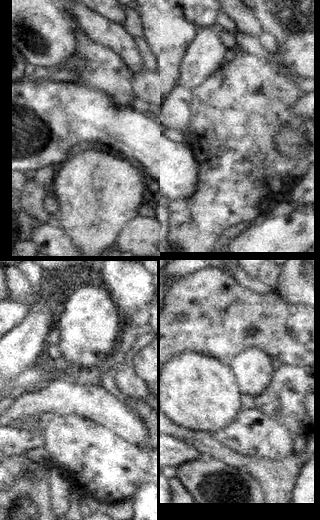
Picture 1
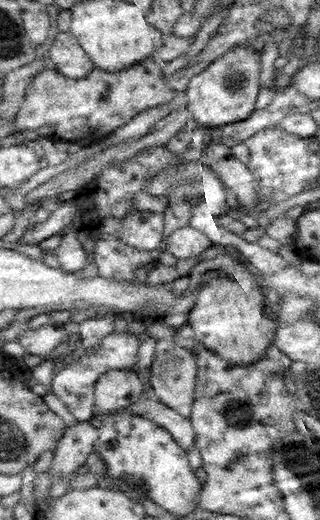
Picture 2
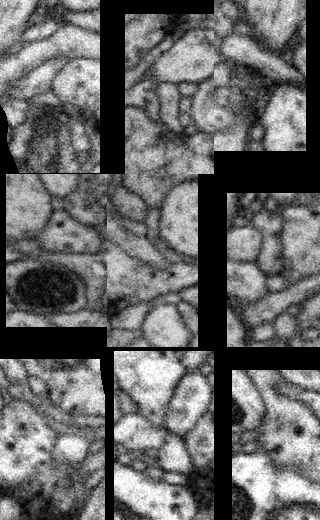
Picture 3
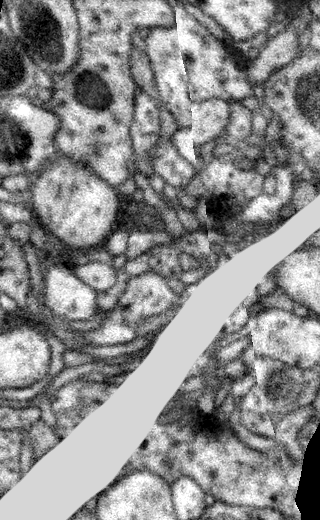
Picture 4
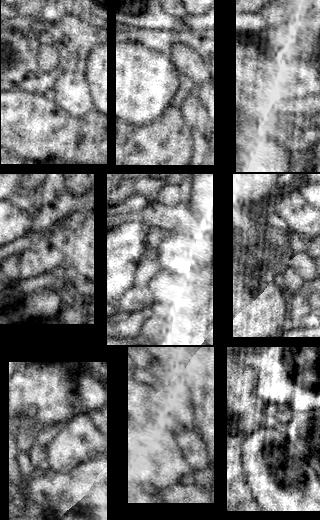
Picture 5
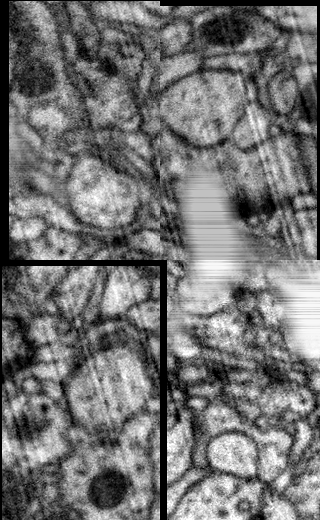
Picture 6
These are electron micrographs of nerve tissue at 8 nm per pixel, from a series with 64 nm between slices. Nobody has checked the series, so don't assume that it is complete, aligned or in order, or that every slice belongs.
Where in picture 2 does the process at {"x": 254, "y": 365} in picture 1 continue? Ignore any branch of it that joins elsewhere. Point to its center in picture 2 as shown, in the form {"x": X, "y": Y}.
{"x": 71, "y": 60}

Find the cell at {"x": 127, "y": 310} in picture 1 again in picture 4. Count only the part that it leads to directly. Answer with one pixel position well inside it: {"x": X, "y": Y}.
{"x": 67, "y": 295}

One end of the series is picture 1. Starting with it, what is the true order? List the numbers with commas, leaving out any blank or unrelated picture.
1, 3, 5, 4, 6, 2

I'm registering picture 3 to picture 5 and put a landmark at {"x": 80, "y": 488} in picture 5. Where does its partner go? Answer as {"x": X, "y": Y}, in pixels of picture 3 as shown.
{"x": 166, "y": 366}

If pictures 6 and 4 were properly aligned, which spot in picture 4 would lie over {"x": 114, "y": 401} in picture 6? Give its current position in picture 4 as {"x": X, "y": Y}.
{"x": 84, "y": 183}

